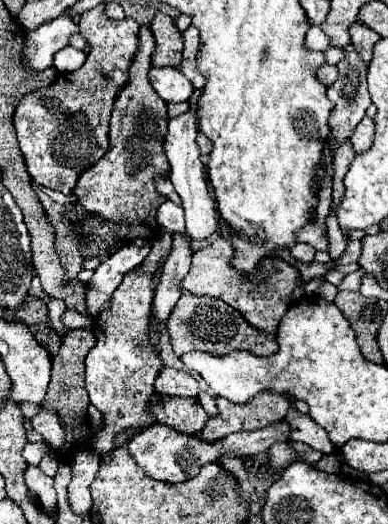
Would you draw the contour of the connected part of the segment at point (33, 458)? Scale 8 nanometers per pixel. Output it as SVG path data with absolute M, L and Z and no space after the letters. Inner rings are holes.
M42 441L28 442L24 445L24 449L22 449L22 457L26 459L28 465L38 465L40 459L42 459L48 451L49 448Z

